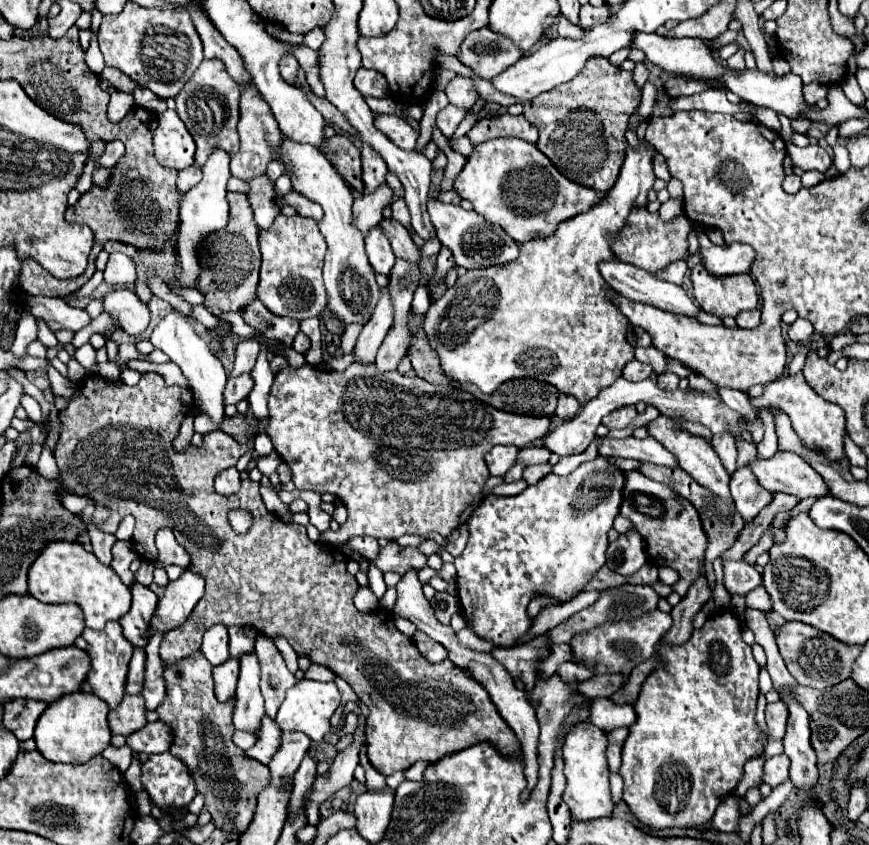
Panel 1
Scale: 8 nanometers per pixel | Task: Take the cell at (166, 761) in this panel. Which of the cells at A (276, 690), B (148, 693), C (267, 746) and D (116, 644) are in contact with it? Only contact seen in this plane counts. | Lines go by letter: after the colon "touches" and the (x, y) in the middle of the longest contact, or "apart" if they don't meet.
A: apart
B: apart
C: apart
D: apart

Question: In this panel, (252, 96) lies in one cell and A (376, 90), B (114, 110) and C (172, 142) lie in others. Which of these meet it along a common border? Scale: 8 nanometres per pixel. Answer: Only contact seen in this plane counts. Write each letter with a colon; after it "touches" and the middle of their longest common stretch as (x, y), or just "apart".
A: apart
B: apart
C: apart

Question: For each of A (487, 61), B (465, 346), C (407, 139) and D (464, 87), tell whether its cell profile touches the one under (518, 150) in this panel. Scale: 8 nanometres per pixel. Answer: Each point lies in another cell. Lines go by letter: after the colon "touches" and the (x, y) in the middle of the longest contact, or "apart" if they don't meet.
A: apart
B: touches (562, 222)
C: apart
D: apart

